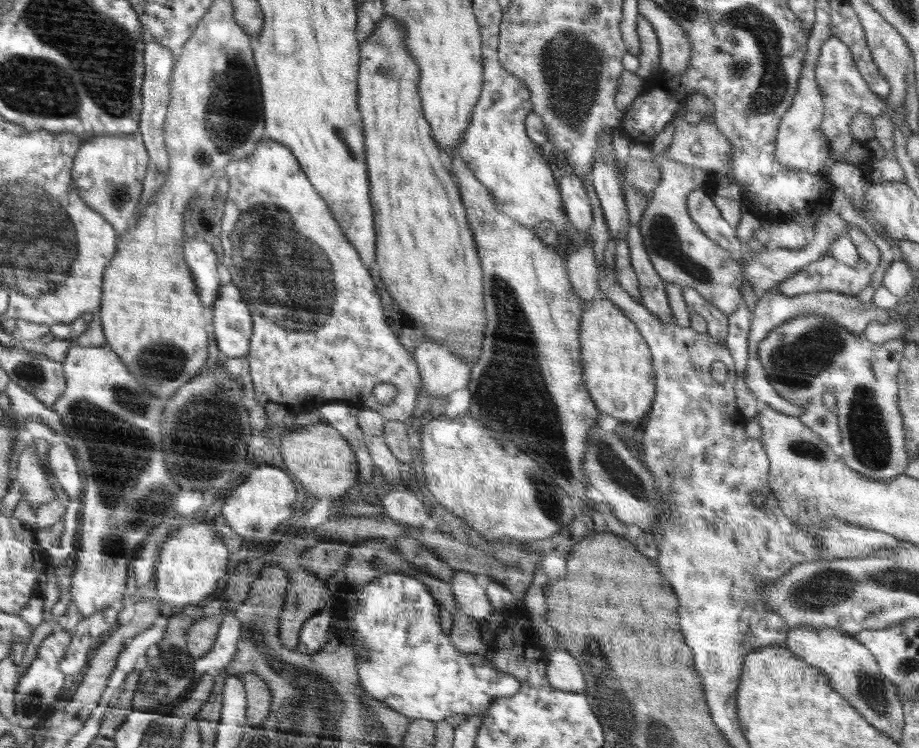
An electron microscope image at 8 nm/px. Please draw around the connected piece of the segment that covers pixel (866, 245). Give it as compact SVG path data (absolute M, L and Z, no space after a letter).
M848 224L847 235L856 245L859 262L855 266L848 266L836 260L831 255L825 256L816 262L809 264L806 268L795 272L792 276L786 276L783 283L778 286L779 291L786 296L814 293L818 291L836 291L845 295L856 295L866 288L871 282L872 273L878 268L880 253L874 241L856 225Z

